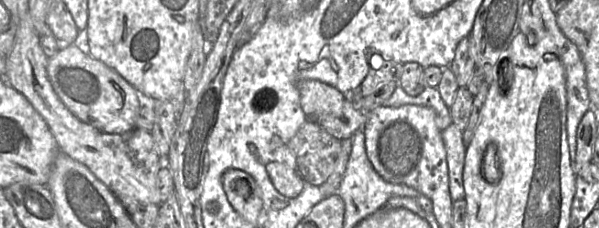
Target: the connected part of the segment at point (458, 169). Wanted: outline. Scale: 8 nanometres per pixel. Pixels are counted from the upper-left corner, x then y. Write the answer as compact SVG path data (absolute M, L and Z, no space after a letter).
M452 123L442 131L442 139L447 156L449 190L454 202L465 198L463 172L466 146L463 143L463 131Z

